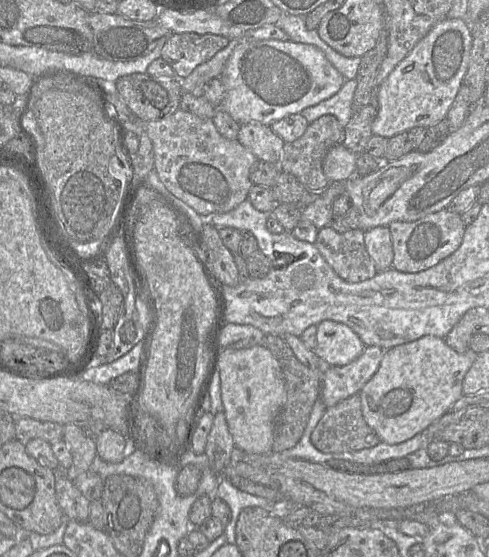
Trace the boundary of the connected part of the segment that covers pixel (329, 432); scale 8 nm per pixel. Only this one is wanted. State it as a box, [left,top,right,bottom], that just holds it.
[311,394,381,453]

